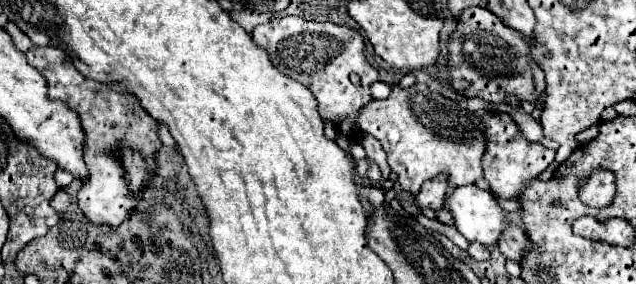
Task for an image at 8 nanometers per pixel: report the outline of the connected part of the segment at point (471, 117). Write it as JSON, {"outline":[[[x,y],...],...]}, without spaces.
{"outline":[[[415,83],[409,89],[391,85],[391,95],[383,101],[369,101],[355,119],[363,133],[381,141],[387,153],[391,171],[399,175],[399,187],[409,193],[417,193],[425,181],[435,179],[441,173],[449,175],[451,189],[473,185],[483,179],[483,155],[487,149],[487,137],[483,121],[469,109],[461,109],[457,101],[431,91],[425,83]]]}

